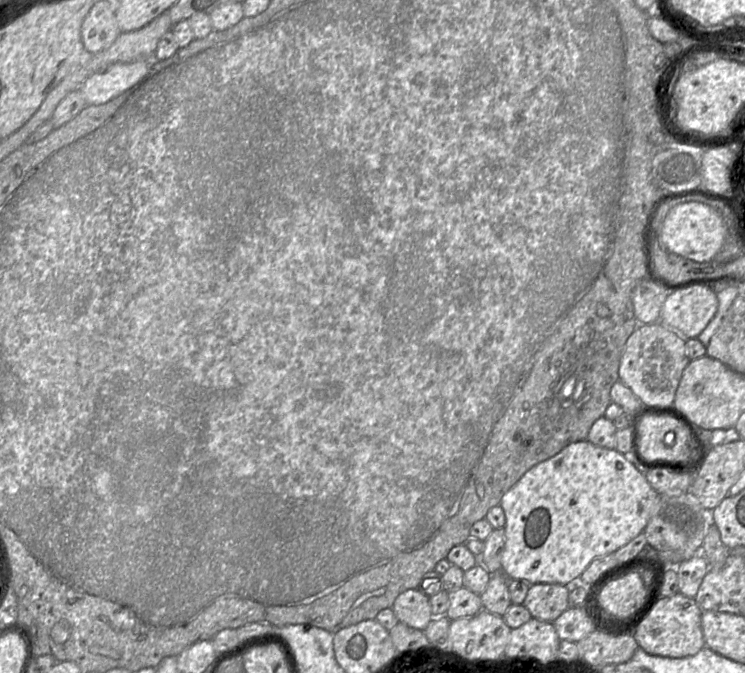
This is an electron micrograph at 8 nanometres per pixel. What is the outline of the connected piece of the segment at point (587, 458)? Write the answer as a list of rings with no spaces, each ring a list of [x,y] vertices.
[[[588,440],[569,444],[555,456],[540,462],[528,470],[501,499],[500,506],[505,513],[505,548],[502,557],[504,576],[508,579],[527,581],[530,585],[561,584],[573,586],[577,584],[582,573],[594,559],[616,552],[644,531],[653,515],[653,509],[658,503],[658,496],[660,495],[648,483],[645,473],[641,473],[630,461],[630,456],[625,456],[616,449],[607,449],[594,445]]]

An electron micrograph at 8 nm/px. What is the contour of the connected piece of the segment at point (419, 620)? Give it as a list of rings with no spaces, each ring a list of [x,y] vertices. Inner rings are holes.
[[[418,589],[402,592],[394,601],[392,610],[400,623],[422,631],[434,618],[430,597]]]

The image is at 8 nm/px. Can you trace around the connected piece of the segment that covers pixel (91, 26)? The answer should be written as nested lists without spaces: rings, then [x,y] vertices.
[[[97,1],[81,26],[81,40],[87,55],[109,48],[120,34],[116,12],[107,1]]]

